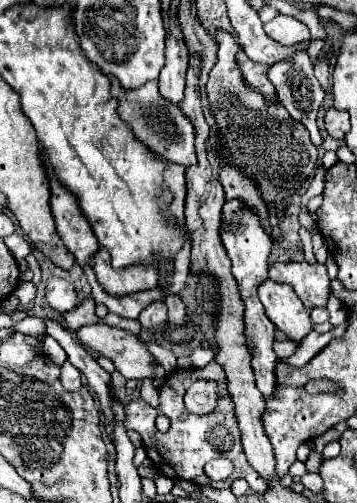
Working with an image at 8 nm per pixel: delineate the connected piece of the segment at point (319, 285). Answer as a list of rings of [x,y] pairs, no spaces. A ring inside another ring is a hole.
[[[275,262],[269,266],[269,278],[275,282],[283,282],[295,288],[297,296],[305,304],[305,308],[325,306],[331,296],[329,276],[325,264],[307,264],[307,262]]]

